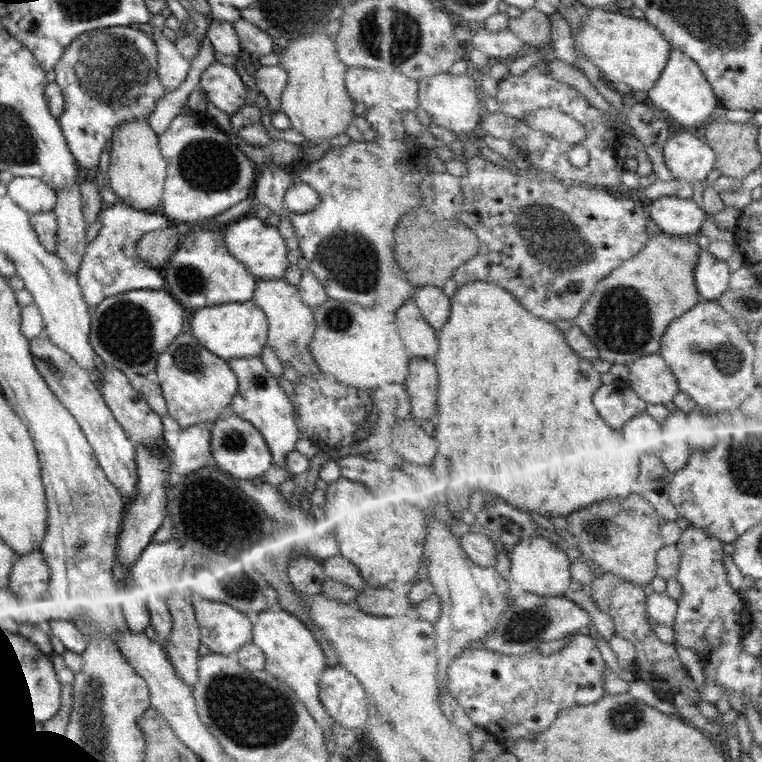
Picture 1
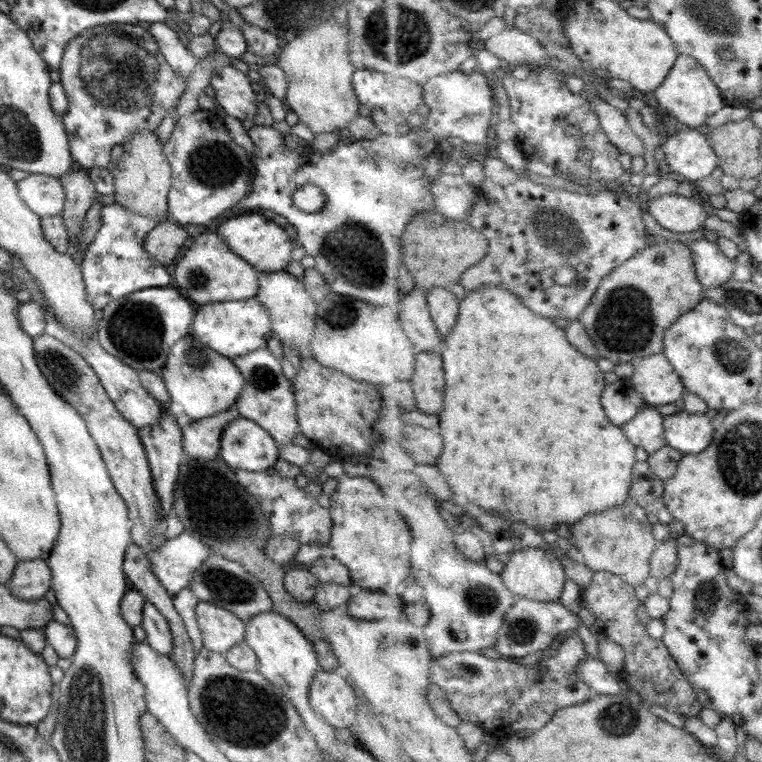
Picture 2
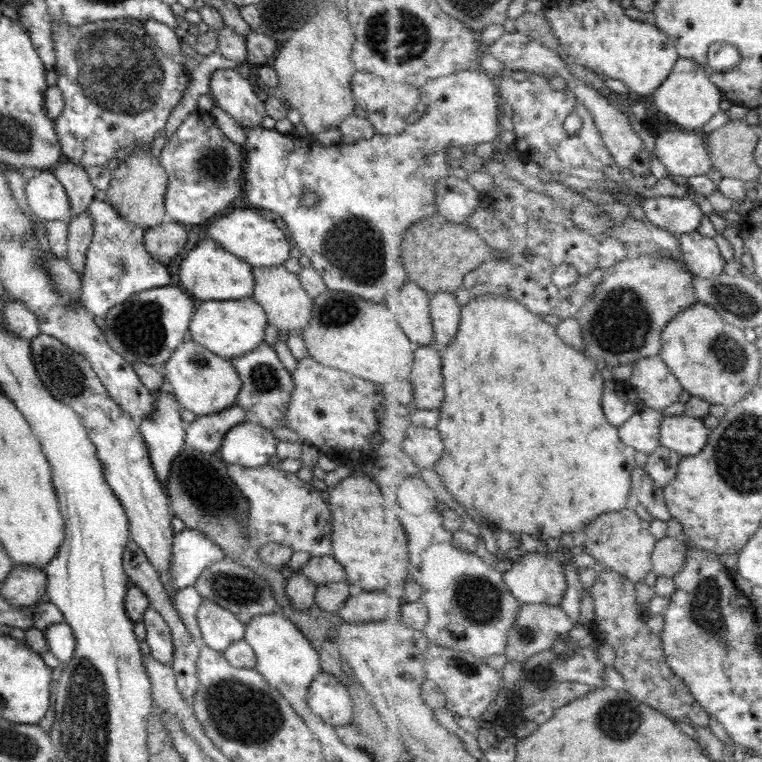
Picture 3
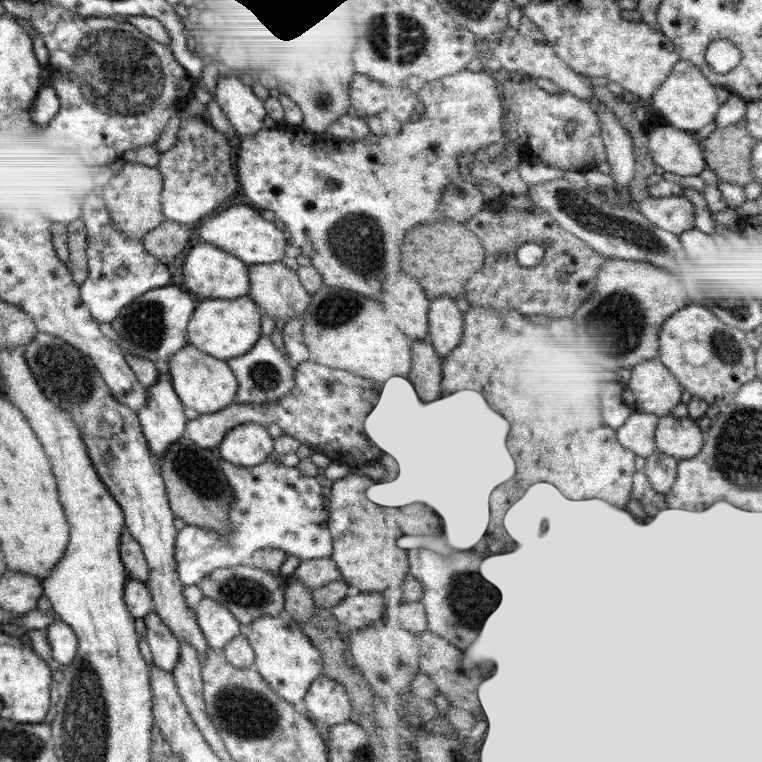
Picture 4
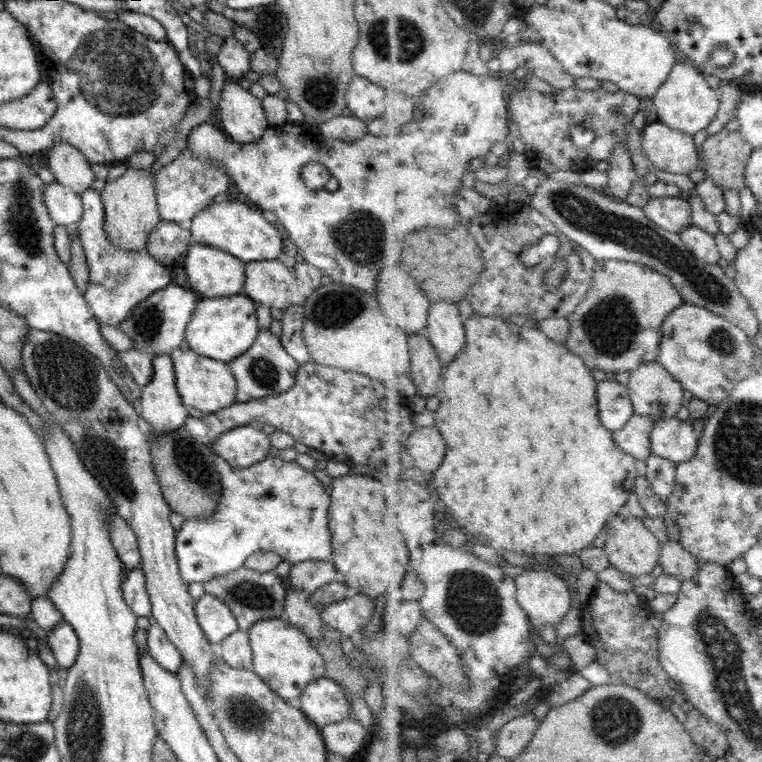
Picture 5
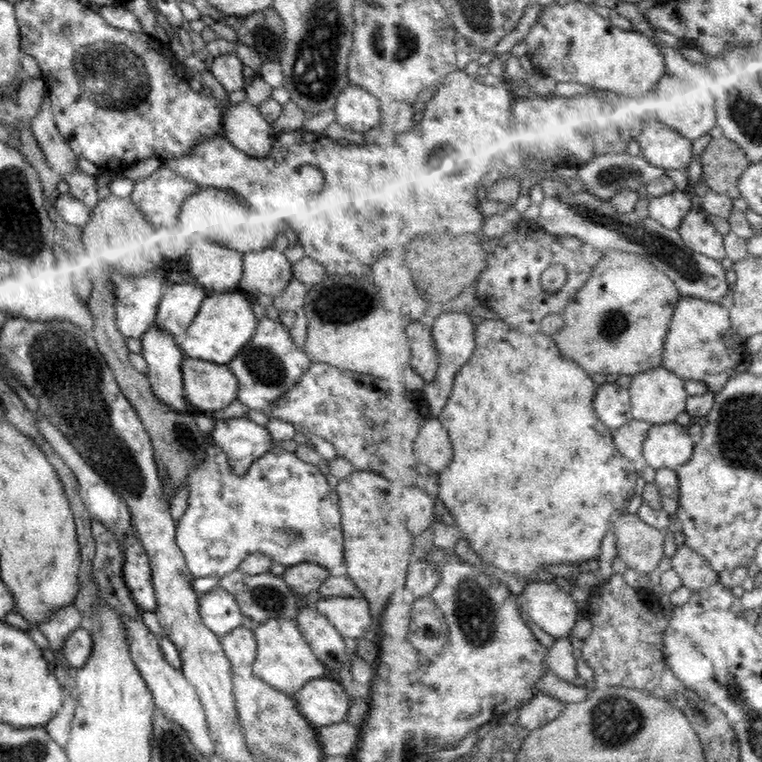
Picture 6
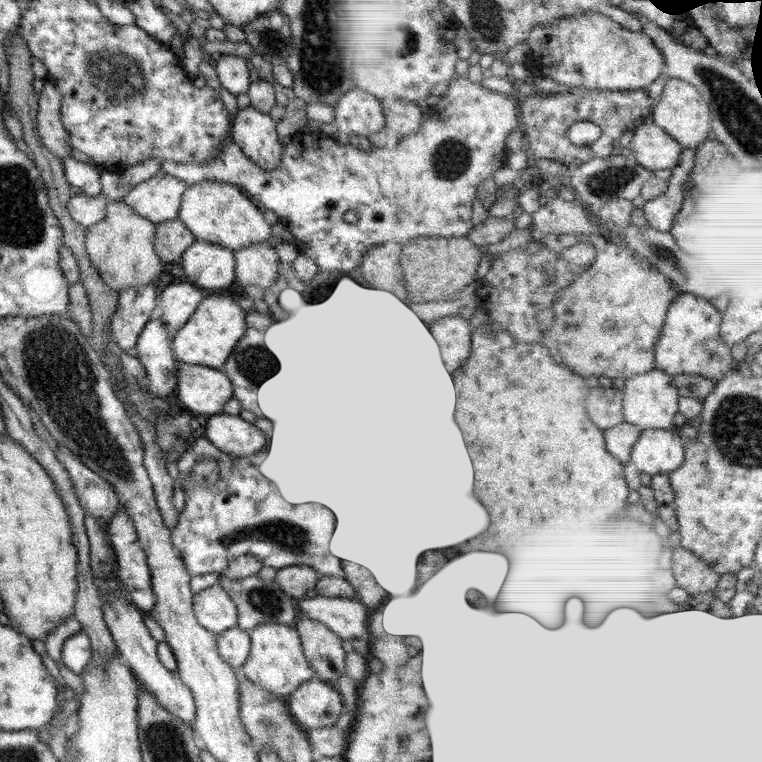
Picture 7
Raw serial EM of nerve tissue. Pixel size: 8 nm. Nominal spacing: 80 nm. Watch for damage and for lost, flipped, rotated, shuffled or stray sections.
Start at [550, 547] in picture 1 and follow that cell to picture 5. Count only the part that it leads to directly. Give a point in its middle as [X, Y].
[544, 596]

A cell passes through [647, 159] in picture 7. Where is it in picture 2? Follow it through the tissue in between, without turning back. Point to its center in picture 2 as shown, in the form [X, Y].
[690, 152]

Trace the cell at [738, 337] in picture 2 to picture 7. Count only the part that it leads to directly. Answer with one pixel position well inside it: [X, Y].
[691, 344]

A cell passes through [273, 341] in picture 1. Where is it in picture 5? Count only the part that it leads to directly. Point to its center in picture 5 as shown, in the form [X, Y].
[266, 283]

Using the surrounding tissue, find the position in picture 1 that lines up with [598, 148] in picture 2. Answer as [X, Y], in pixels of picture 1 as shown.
[591, 150]

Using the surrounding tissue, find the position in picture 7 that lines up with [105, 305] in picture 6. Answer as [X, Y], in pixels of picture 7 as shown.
[100, 307]

